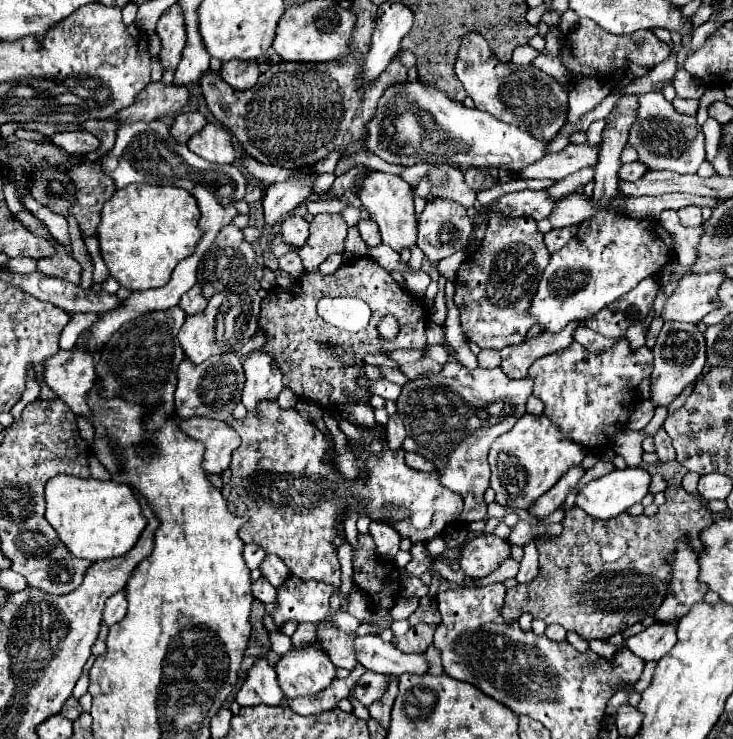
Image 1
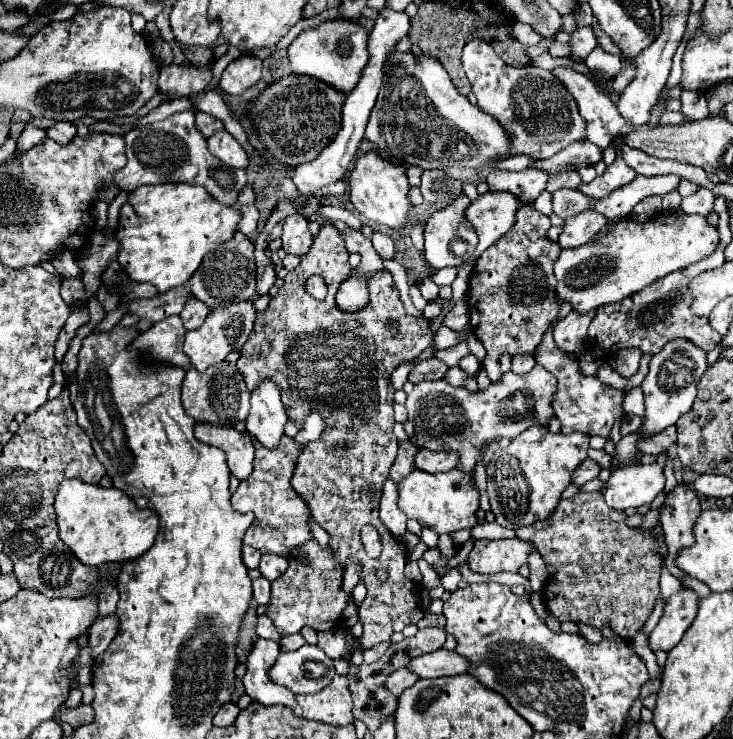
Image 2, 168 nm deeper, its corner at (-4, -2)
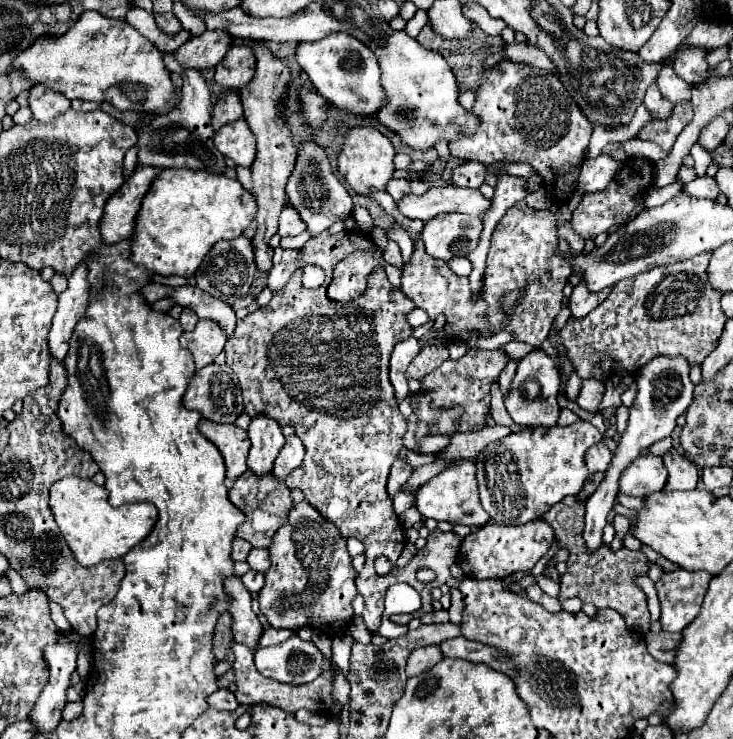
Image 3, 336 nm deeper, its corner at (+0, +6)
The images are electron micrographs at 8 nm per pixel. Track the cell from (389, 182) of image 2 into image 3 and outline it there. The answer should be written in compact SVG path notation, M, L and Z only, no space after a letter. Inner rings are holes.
M363 126L361 128L353 128L345 136L345 144L343 144L343 150L341 150L339 160L337 160L339 174L343 176L343 180L347 182L347 186L355 194L371 198L373 196L371 190L385 192L387 182L393 178L393 172L395 172L393 158L395 158L395 154L397 152L395 152L391 140L385 138L379 130L375 130L375 128L363 128Z

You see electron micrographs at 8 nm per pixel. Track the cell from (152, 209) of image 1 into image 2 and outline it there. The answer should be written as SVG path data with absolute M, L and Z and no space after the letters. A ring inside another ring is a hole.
M139 186L129 194L129 202L121 208L121 228L117 230L121 248L117 260L131 280L151 282L159 292L167 292L175 286L187 284L203 256L233 238L233 232L239 230L239 220L241 210L237 206L219 204L201 186Z

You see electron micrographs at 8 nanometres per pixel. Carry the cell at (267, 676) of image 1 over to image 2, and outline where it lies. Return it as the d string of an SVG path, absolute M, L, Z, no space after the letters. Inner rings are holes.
M257 638L253 644L253 652L247 658L247 674L243 678L245 692L259 704L273 706L273 704L285 704L293 710L297 717L302 717L302 708L295 700L293 692L289 692L285 686L279 686L269 680L269 668L279 656L279 644L273 640Z

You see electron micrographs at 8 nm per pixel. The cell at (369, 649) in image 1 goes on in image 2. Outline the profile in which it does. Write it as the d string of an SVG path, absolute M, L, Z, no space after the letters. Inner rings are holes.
M435 650L413 658L409 662L409 670L415 672L419 678L439 678L439 676L453 676L465 674L469 670L469 660L465 660L455 650Z

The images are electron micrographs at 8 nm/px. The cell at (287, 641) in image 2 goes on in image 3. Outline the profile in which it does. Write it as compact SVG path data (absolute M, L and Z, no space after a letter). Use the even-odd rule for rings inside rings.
M269 628L265 630L265 636L261 636L261 648L263 646L275 646L275 644L281 644L285 642L287 638L295 636L293 630L277 630L277 628Z

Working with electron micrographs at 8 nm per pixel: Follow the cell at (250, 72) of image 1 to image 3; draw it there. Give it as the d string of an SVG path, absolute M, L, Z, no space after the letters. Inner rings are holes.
M233 46L215 66L215 82L229 90L241 90L255 76L255 54L249 46Z

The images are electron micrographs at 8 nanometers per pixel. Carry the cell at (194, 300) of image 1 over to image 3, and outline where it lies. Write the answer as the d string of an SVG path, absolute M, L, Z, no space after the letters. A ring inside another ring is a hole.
M183 310L183 312L181 312L179 322L181 322L183 330L193 330L193 328L195 328L195 324L199 322L199 316L197 316L193 310Z

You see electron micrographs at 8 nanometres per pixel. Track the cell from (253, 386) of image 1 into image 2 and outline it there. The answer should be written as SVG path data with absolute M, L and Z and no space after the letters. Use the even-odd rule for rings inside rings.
M263 380L251 394L251 412L247 416L247 432L265 448L277 448L287 422L281 404L281 392L271 380Z

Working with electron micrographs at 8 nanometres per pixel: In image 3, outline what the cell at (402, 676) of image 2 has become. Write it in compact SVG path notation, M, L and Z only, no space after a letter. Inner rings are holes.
M425 646L425 648L417 648L417 650L415 650L415 652L411 652L411 656L409 656L407 666L405 666L405 672L407 672L407 676L409 676L409 678L419 676L421 672L429 670L431 666L435 666L439 660L441 660L439 646Z

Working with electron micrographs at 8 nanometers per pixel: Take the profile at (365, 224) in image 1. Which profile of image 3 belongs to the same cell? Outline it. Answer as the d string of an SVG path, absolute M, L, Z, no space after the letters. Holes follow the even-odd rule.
M387 240L387 248L383 250L383 258L385 258L389 264L397 266L397 268L401 268L401 266L403 266L403 260L401 260L399 246L397 246L393 240Z

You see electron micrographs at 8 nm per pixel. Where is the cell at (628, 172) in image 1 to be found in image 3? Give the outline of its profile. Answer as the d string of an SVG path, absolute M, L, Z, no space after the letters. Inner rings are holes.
M597 156L597 158L587 158L581 166L575 192L579 194L591 194L591 192L601 192L607 188L607 184L619 174L621 170L621 160L615 160L611 156Z

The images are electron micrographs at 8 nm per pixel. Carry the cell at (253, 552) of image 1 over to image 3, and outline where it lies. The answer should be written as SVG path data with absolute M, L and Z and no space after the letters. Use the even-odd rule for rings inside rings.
M235 538L235 540L233 540L233 552L231 552L231 558L233 558L233 560L245 560L245 558L249 556L251 548L253 548L253 546L251 546L247 540Z

